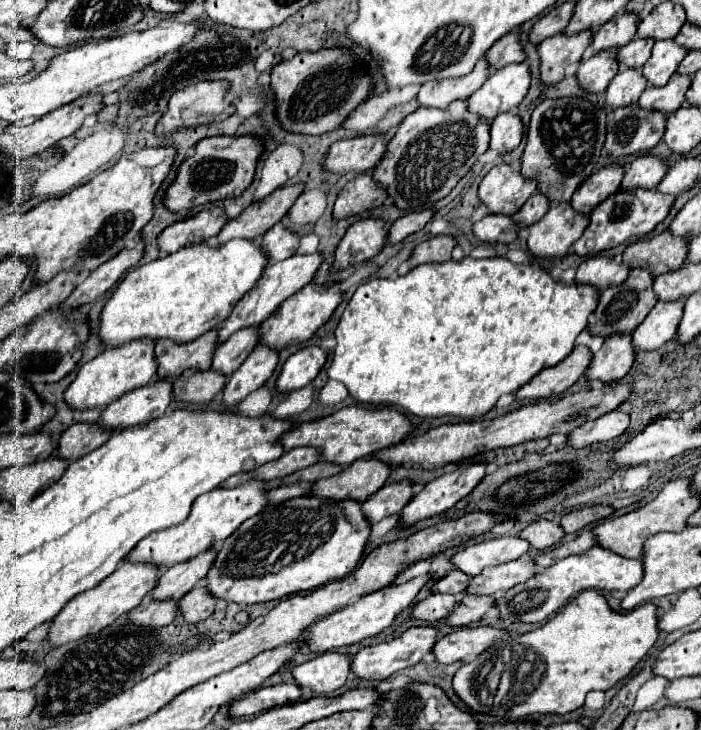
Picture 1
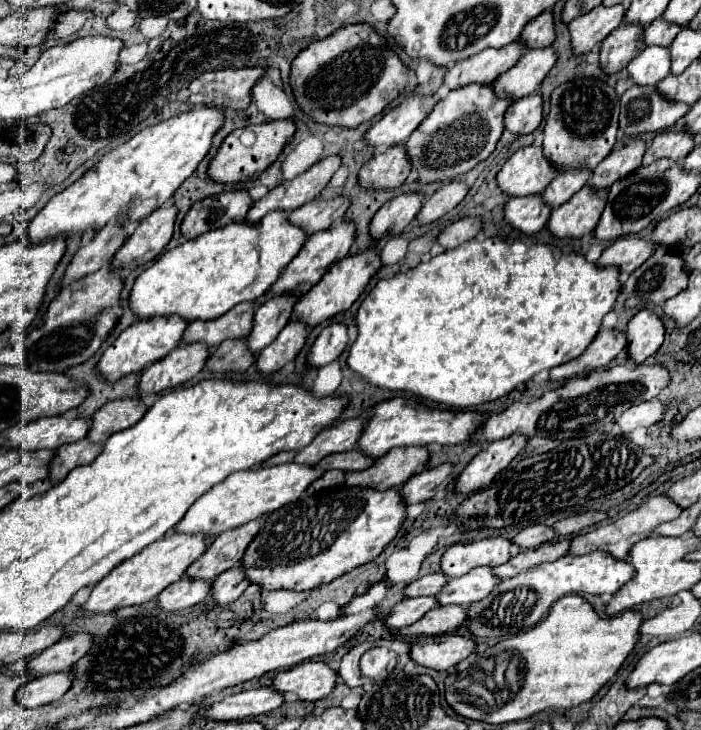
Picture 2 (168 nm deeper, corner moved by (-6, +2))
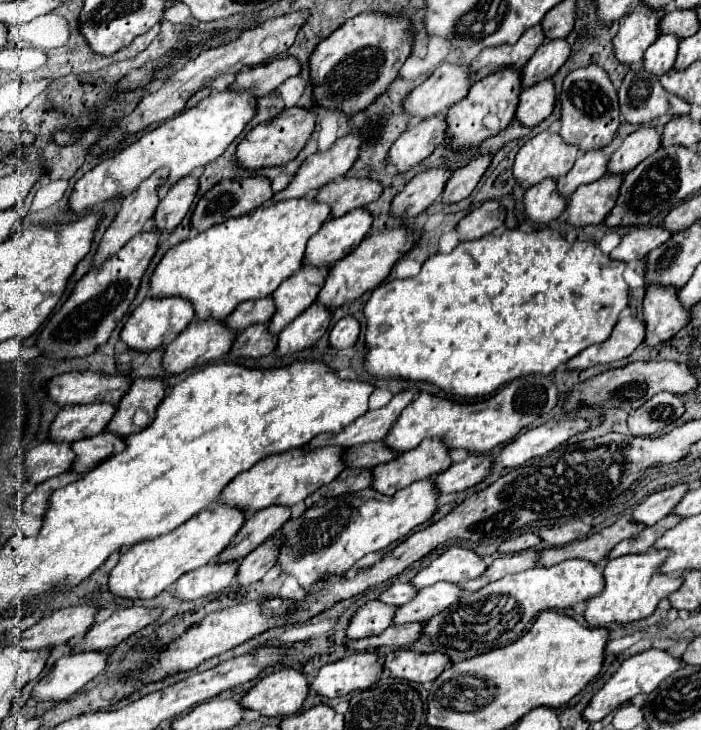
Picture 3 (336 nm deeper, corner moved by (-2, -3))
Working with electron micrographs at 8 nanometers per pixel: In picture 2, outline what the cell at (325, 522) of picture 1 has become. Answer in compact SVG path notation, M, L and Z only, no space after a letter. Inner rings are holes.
M336 486L328 488L316 494L304 494L300 500L274 510L266 516L266 522L262 524L260 532L254 536L254 540L248 544L240 564L244 570L244 576L250 584L256 584L262 592L270 590L312 590L322 584L332 582L334 578L364 566L372 562L384 546L396 536L398 528L404 520L404 502L400 498L398 490L386 490L378 492L372 488L348 488L348 486Z

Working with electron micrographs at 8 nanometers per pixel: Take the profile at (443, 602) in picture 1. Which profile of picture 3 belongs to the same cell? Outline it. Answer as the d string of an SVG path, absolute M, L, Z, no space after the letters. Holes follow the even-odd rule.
M380 601L364 603L348 621L346 637L348 639L364 639L370 635L380 635L388 625L392 625L392 615L396 607L388 607Z

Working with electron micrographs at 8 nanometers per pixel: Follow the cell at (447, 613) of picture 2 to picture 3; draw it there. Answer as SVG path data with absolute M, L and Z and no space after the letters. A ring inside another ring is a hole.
M406 623L406 625L400 625L400 627L392 627L390 625L380 635L358 639L358 641L348 641L346 647L354 649L354 651L368 651L368 649L384 647L384 645L390 645L390 647L406 647L406 645L414 643L420 637L420 627L422 627L420 623Z

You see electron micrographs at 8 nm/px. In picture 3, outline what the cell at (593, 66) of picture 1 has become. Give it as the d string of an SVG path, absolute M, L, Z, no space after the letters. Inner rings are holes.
M642 5L630 15L624 15L620 19L620 27L614 37L616 57L620 57L622 63L630 63L630 65L640 63L644 51L660 35L660 21L664 15L666 15L664 9L656 11L650 9L648 5Z

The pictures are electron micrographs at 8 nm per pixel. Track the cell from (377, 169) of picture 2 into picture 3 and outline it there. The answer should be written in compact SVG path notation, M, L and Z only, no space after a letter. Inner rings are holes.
M446 113L410 125L392 145L390 163L396 165L400 173L404 173L416 163L424 161L444 141L446 127Z

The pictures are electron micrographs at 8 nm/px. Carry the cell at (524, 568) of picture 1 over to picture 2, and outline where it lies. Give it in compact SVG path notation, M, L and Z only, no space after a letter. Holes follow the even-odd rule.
M478 566L476 570L470 570L460 578L448 580L448 586L444 586L444 590L436 598L440 600L440 604L470 606L486 598L500 584L500 580L502 578L496 576L490 566Z

